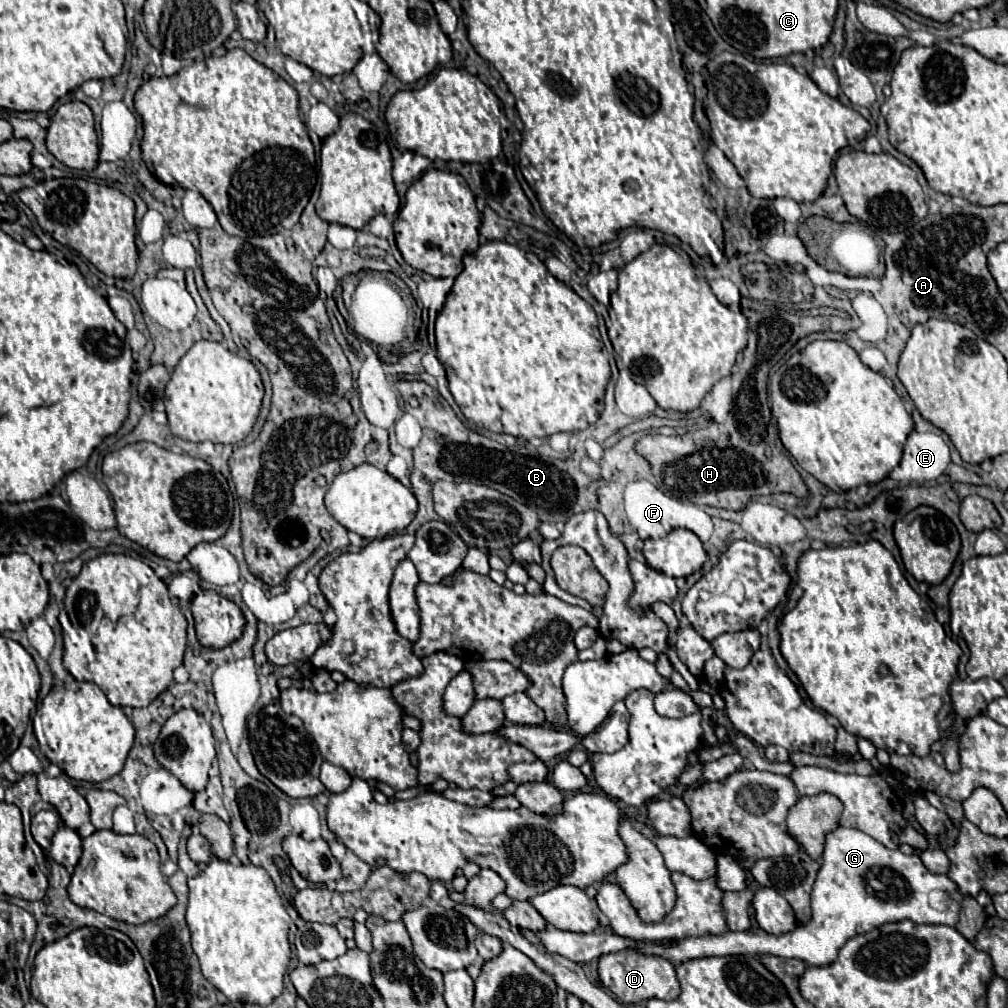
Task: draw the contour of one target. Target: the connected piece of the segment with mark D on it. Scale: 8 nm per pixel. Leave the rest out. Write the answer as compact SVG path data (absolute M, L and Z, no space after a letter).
M622 950L614 954L604 954L598 960L598 974L601 984L614 992L614 996L624 1004L636 1004L650 998L674 1000L680 996L680 986L676 980L674 966L658 956L644 956L638 950Z

